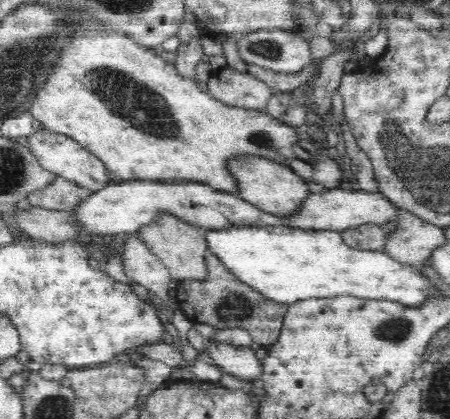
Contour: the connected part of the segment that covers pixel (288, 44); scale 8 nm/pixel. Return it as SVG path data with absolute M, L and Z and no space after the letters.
M284 29L257 30L236 39L245 64L275 73L295 74L312 62L308 40Z

